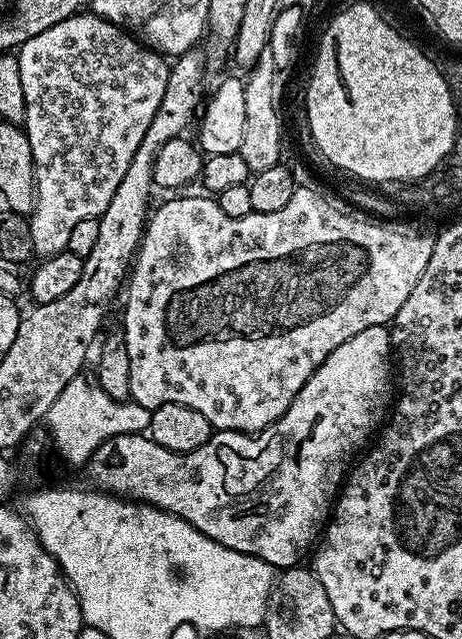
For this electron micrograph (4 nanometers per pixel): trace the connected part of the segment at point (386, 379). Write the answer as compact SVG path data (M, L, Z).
M369 326L369 330L361 330L361 334L353 334L353 338L349 338L349 342L341 342L341 346L337 346L337 350L333 350L333 354L329 354L329 358L325 358L325 362L321 362L321 366L316 372L310 376L305 382L305 386L301 386L301 390L293 398L291 405L287 407L287 413L280 418L280 420L275 420L271 423L268 428L262 428L260 432L254 434L248 434L246 432L224 432L222 430L216 431L209 438L209 442L205 442L205 446L201 446L197 450L192 452L174 452L173 450L165 450L165 446L157 446L157 442L153 442L150 435L147 434L136 434L130 432L129 434L121 434L120 436L114 436L109 438L101 446L97 446L97 450L91 453L91 459L87 461L85 465L85 471L87 471L87 476L91 480L95 480L94 487L100 492L105 492L113 496L120 498L126 498L132 502L138 502L141 504L152 504L155 508L160 508L165 510L169 514L174 516L180 516L185 522L189 522L197 530L201 530L201 534L205 534L209 538L213 538L213 542L217 542L221 546L229 546L229 550L237 550L241 554L249 554L250 556L256 556L261 558L265 562L269 562L273 565L276 570L291 570L300 563L299 560L303 555L310 553L312 551L313 545L320 539L321 533L324 531L325 525L330 521L333 515L333 509L335 506L336 499L345 483L345 473L348 471L349 465L360 455L361 450L368 447L369 441L376 435L377 429L384 423L385 417L388 415L389 409L393 404L393 376L391 380L391 364L393 368L393 349L391 347L391 334L390 331L384 326Z

